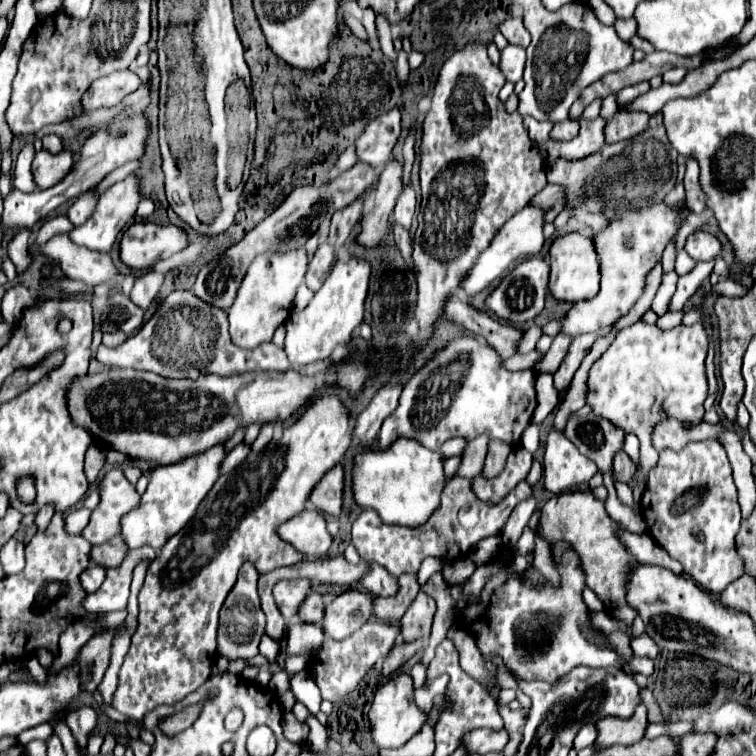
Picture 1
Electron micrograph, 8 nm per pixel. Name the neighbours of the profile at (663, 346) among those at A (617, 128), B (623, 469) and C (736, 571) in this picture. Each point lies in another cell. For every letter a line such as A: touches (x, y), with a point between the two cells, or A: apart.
A: apart
B: touches (632, 475)
C: touches (651, 470)

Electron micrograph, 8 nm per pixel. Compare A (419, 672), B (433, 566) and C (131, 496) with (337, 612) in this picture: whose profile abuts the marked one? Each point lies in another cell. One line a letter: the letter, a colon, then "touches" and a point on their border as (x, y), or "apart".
A: apart
B: apart
C: apart

